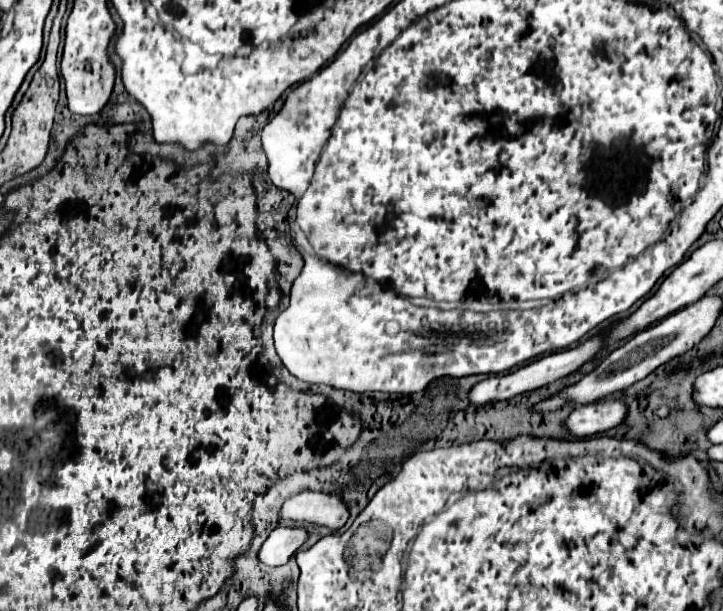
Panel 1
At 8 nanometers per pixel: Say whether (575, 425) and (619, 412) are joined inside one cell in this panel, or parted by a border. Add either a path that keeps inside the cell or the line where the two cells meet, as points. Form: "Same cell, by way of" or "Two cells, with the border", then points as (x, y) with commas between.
Same cell, by way of (577, 427)

